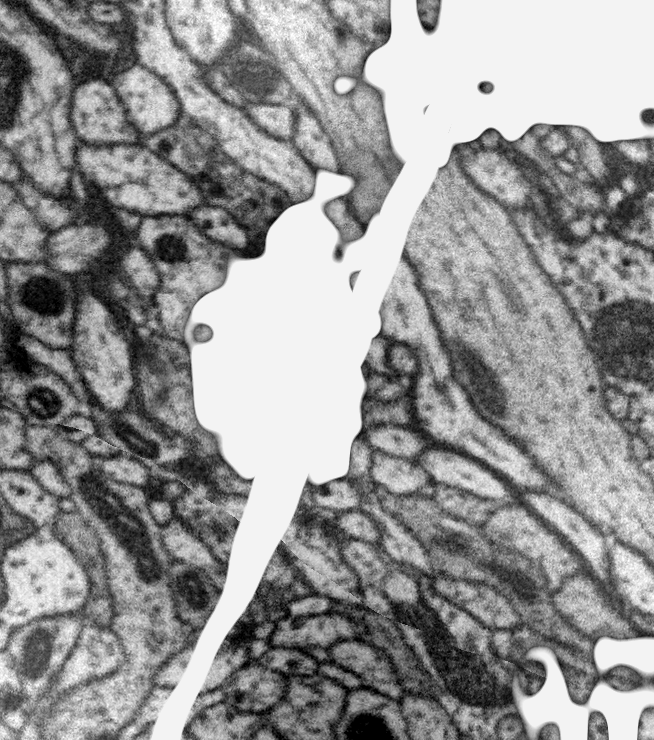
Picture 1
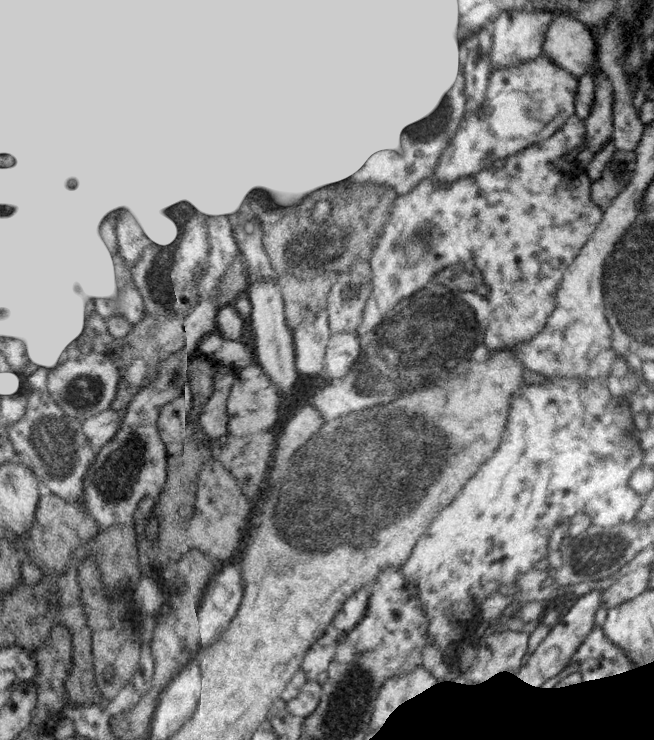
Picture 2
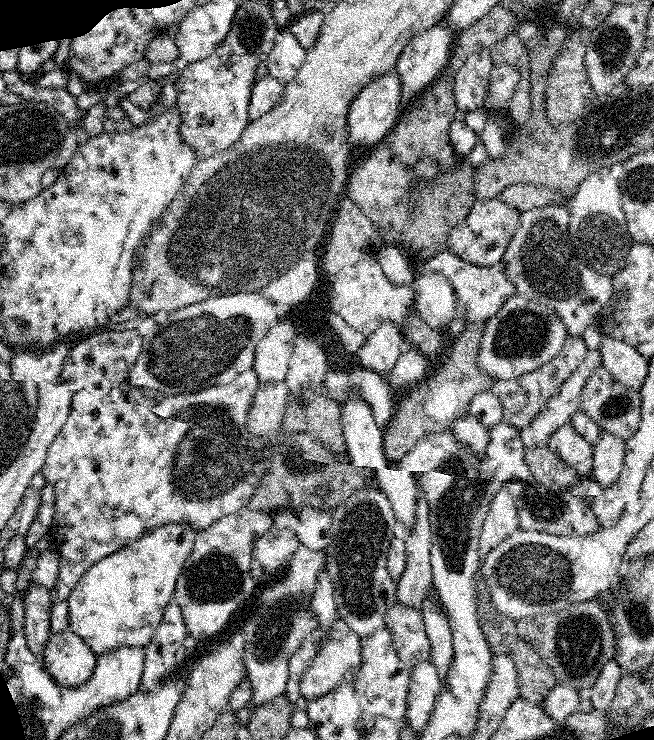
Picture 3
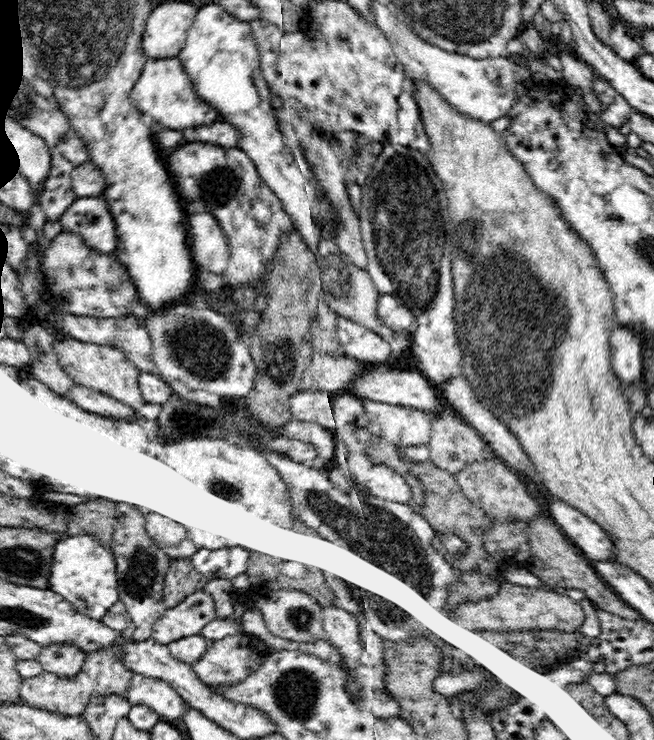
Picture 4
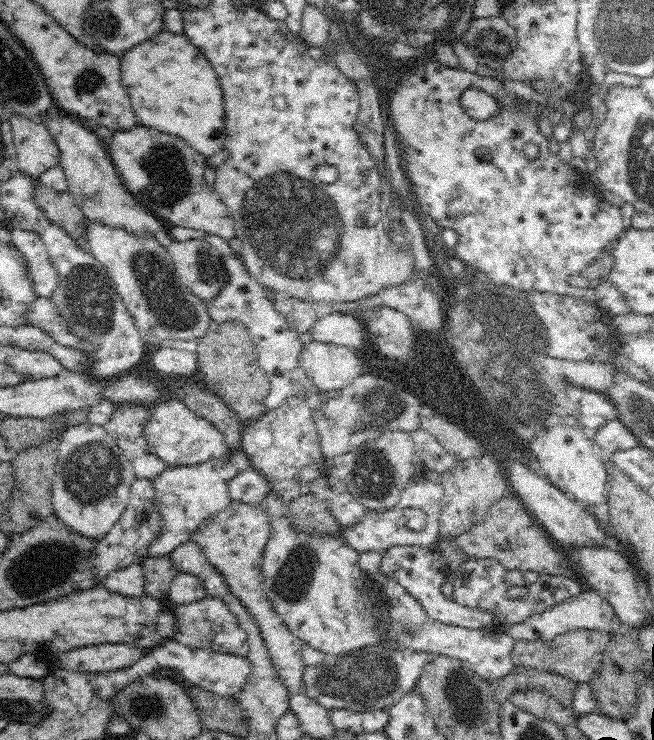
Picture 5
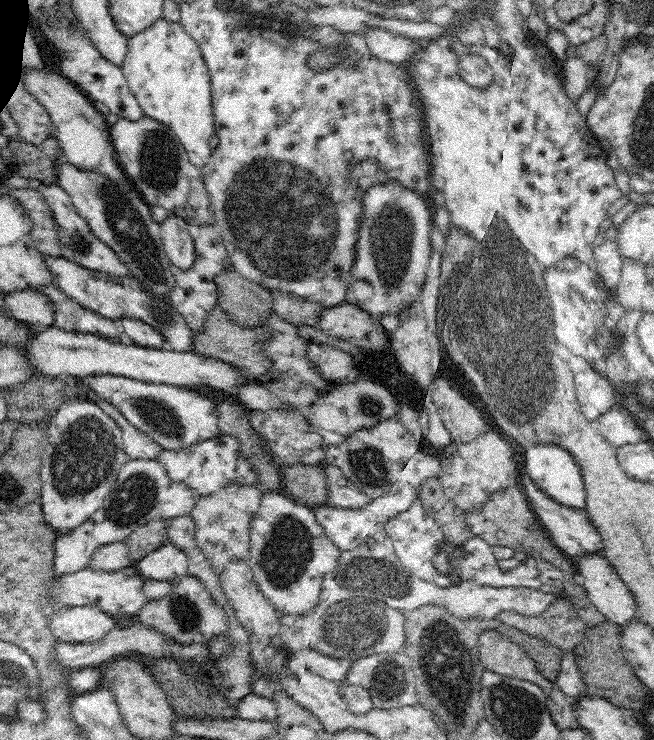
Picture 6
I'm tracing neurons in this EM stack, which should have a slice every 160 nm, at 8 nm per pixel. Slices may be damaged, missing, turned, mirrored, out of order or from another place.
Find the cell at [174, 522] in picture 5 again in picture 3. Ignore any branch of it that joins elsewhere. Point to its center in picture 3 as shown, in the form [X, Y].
[469, 429]

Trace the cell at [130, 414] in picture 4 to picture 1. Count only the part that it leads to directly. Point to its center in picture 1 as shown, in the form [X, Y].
[129, 470]

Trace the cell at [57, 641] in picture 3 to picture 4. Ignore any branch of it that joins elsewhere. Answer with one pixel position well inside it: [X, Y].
[167, 26]

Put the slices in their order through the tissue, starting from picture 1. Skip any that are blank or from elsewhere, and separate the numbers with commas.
1, 4, 2, 3, 6, 5

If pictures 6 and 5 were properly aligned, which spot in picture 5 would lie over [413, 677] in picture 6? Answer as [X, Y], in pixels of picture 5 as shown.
[431, 732]

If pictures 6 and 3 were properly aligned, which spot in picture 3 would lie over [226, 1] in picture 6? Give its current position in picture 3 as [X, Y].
[27, 566]

